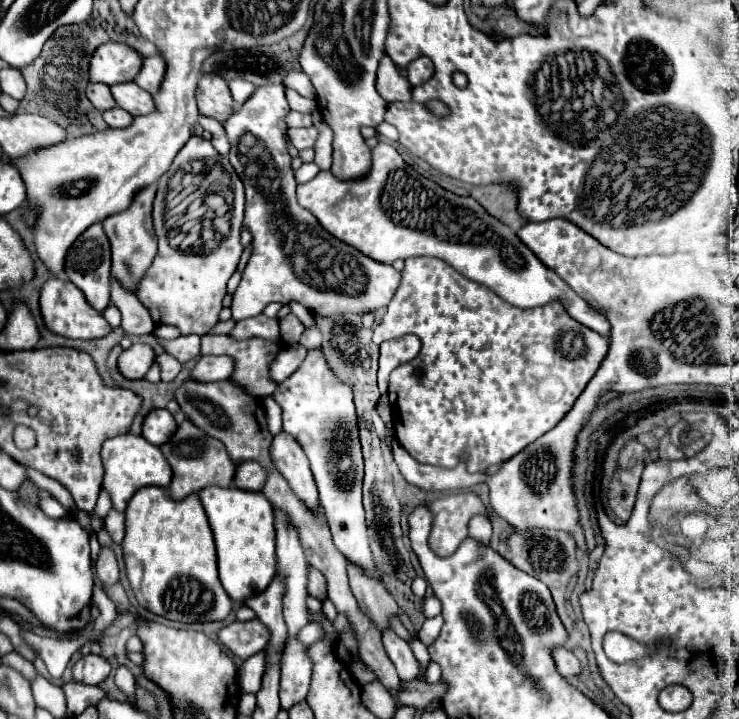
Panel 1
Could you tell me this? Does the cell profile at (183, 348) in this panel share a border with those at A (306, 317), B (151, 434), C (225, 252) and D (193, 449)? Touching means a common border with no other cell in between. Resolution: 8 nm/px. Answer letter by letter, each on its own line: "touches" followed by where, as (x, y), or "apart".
A: apart
B: apart
C: touches (189, 334)
D: apart

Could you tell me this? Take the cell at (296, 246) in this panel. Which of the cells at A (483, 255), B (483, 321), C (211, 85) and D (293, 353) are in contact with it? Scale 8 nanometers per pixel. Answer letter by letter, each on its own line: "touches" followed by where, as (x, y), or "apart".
A: touches (332, 234)
B: touches (398, 285)
C: touches (229, 115)
D: apart

